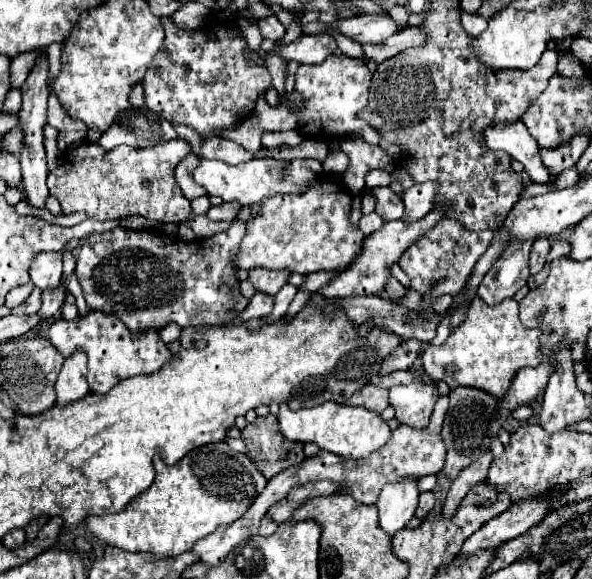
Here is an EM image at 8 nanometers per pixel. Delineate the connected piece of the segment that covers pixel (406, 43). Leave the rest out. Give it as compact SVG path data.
M405 27L399 33L391 35L379 45L363 45L363 51L367 57L375 59L377 63L383 63L389 57L395 57L397 53L409 49L409 47L423 47L427 43L427 35L421 27Z

